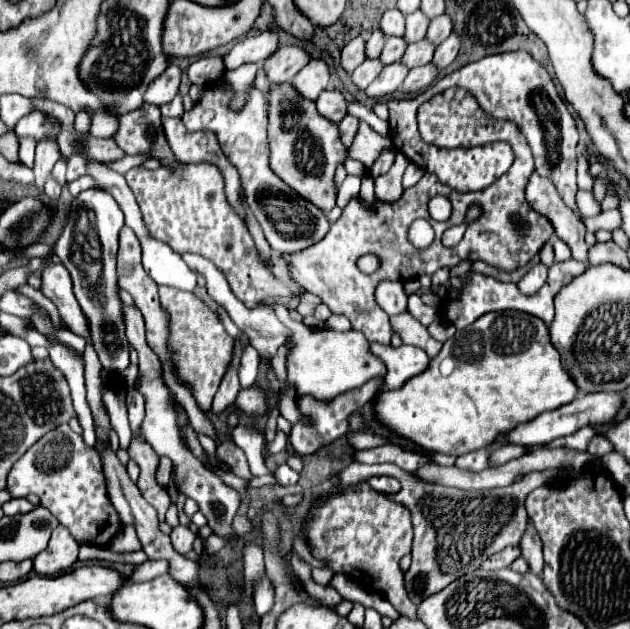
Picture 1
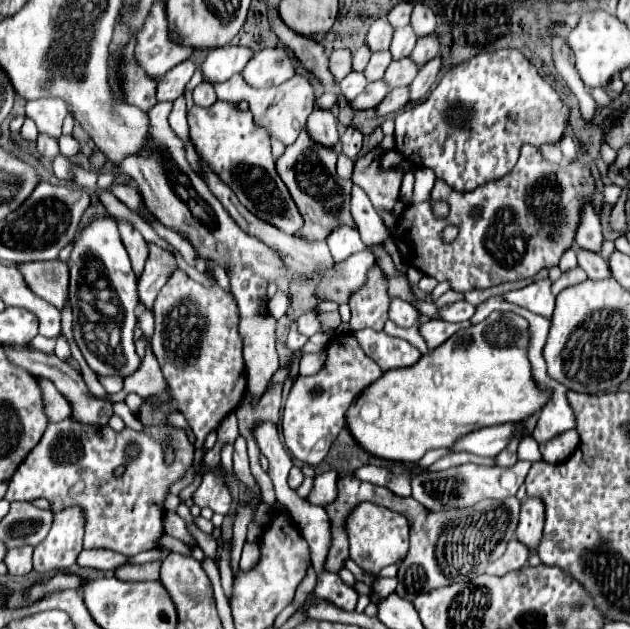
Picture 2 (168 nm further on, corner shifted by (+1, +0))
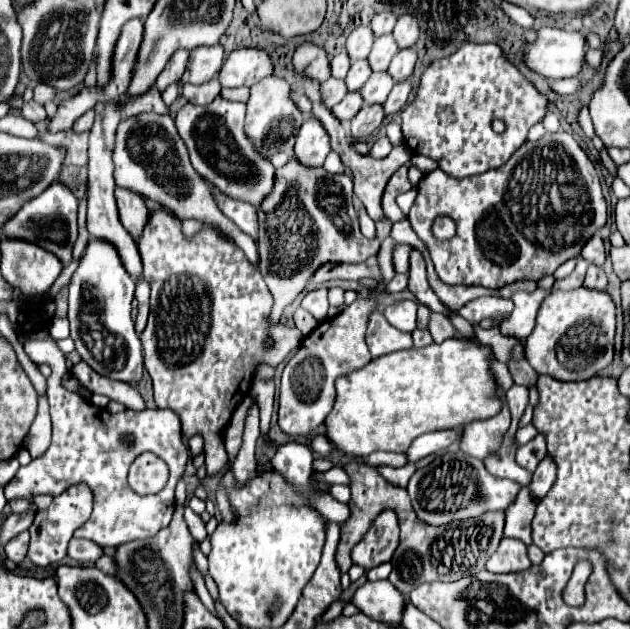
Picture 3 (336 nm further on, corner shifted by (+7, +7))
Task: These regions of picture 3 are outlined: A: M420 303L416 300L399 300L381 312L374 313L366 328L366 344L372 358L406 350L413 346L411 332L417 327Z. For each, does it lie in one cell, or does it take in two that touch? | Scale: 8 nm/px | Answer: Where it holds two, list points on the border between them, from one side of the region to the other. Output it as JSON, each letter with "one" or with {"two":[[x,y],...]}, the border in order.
{"A":{"two":[[383,313],[384,317],[392,325],[409,333]]}}

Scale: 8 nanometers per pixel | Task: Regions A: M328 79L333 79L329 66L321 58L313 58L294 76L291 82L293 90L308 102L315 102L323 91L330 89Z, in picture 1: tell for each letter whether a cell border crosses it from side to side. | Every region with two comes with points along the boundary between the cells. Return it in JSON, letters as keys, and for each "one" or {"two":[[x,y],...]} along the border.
{"A":"one"}

